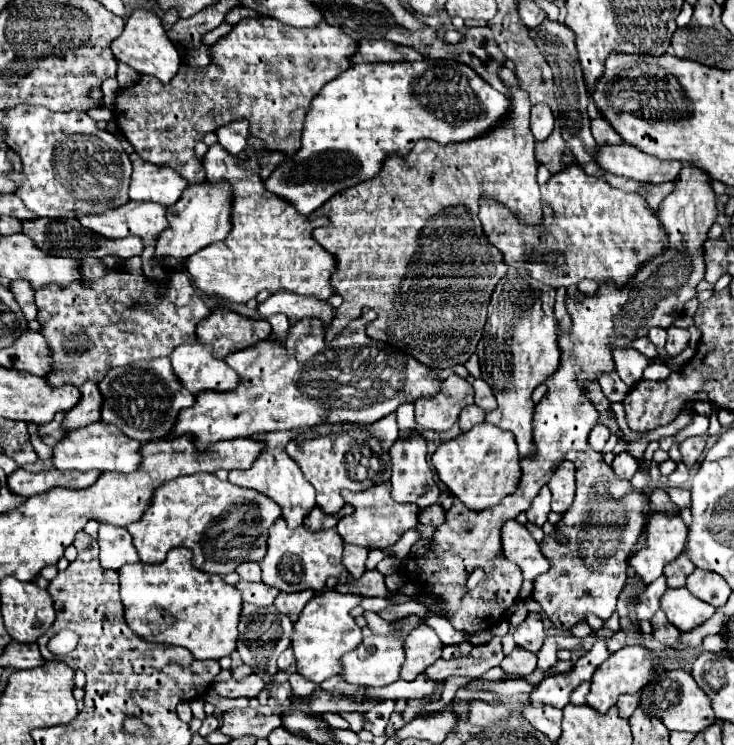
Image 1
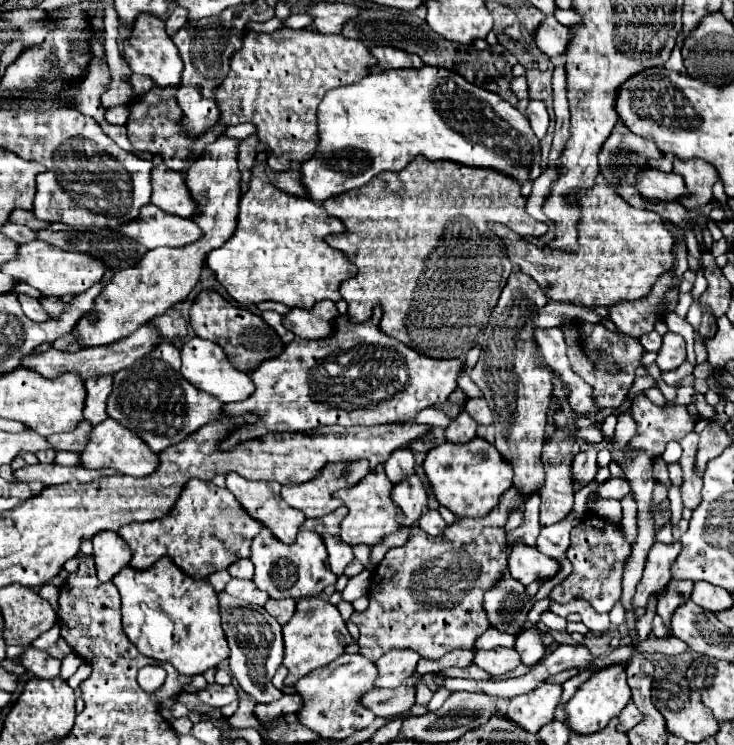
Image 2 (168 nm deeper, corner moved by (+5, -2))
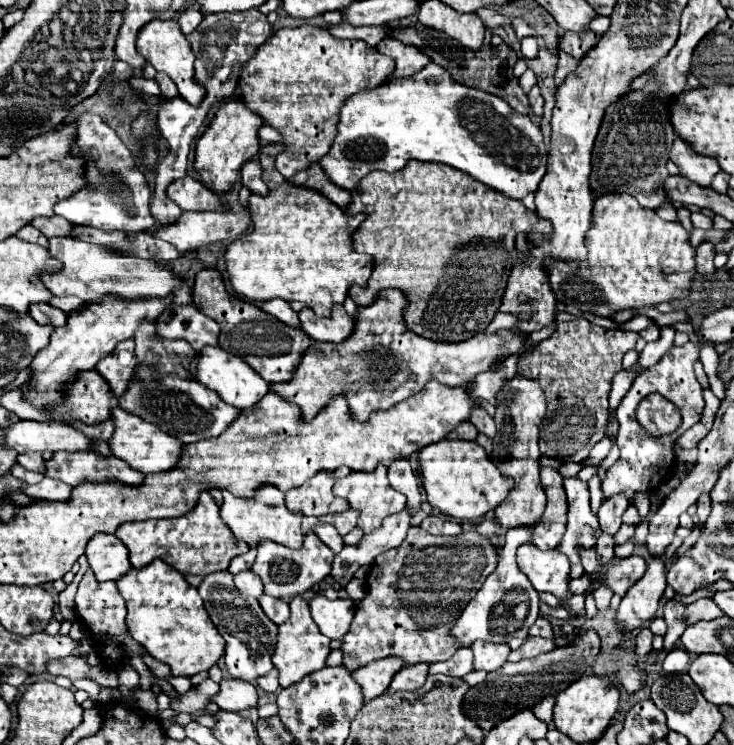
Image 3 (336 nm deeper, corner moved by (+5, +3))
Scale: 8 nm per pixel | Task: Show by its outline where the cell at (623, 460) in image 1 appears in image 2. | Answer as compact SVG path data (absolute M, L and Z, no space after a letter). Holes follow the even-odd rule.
M610 478L606 480L600 488L598 488L600 498L614 498L614 500L622 500L624 496L630 494L630 486L626 480L620 478Z

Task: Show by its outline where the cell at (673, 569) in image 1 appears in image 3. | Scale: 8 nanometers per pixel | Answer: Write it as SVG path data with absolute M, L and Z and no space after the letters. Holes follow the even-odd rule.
M670 601L664 605L664 621L667 625L666 635L664 635L664 649L670 651L674 649L674 645L678 643L680 635L686 629L686 619L684 619L684 611L686 605L682 601Z

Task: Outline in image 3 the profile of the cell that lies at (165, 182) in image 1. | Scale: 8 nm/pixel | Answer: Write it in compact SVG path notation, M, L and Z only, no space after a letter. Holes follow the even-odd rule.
M182 177L172 181L166 189L166 197L170 197L184 211L224 211L224 201L206 189L200 181L192 177Z

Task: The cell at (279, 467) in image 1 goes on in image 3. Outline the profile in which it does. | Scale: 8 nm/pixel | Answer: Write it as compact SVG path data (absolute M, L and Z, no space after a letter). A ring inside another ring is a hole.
M265 486L255 492L255 497L244 499L244 497L234 497L232 493L226 493L226 489L222 491L224 501L220 507L220 517L222 521L232 529L232 533L246 541L250 547L256 547L262 539L286 545L290 549L298 549L298 545L302 545L302 531L300 531L300 523L302 523L302 513L294 513L290 511L286 505L266 505L262 498L265 495Z

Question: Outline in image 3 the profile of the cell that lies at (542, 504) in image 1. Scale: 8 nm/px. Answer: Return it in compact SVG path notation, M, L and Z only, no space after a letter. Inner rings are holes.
M518 527L508 529L504 535L504 547L498 553L498 567L496 571L486 579L482 589L476 593L476 597L466 605L462 615L458 617L452 635L460 641L462 647L470 647L476 639L492 641L492 643L508 643L512 637L528 637L530 625L538 619L538 593L530 585L528 577L520 571L516 563L516 549L522 543L530 541L532 527ZM502 633L502 635L500 635Z

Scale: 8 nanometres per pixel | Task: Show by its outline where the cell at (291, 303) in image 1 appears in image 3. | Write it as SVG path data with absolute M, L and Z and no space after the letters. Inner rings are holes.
M334 305L330 317L316 317L314 311L308 307L304 307L298 315L300 315L300 329L314 341L340 343L354 329L354 319L344 311L342 305Z

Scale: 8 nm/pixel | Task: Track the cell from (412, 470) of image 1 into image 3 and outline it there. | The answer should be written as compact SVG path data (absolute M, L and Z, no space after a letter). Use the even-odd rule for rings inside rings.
M410 509L390 515L388 519L384 519L378 531L364 535L358 545L344 545L344 549L332 561L332 577L338 583L346 585L358 567L370 565L374 563L374 557L380 555L382 551L398 547L406 539L410 527L412 527Z

